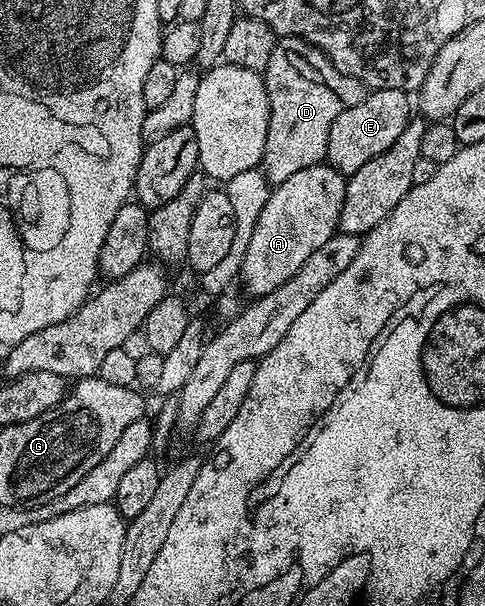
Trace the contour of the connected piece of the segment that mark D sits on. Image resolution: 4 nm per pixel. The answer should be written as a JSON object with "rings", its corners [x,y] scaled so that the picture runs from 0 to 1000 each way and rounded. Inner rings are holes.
{"rings":[[[606,59],[567,64],[561,96],[553,96],[553,109],[544,116],[544,130],[557,170],[557,200],[536,282],[559,305],[569,305],[586,300],[586,294],[602,294],[602,287],[672,264],[676,221],[685,215],[685,201],[693,201],[693,195],[701,195],[709,182],[751,168],[759,147],[730,125],[703,120],[649,74]]]}

